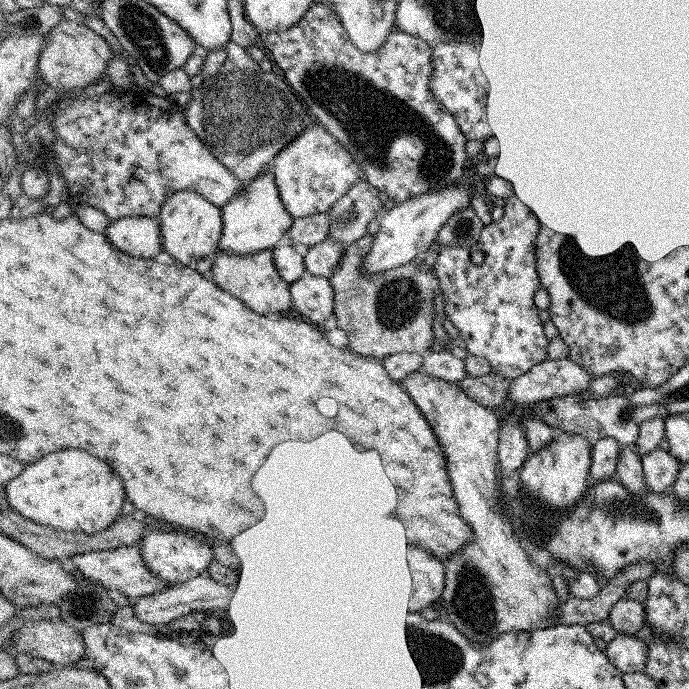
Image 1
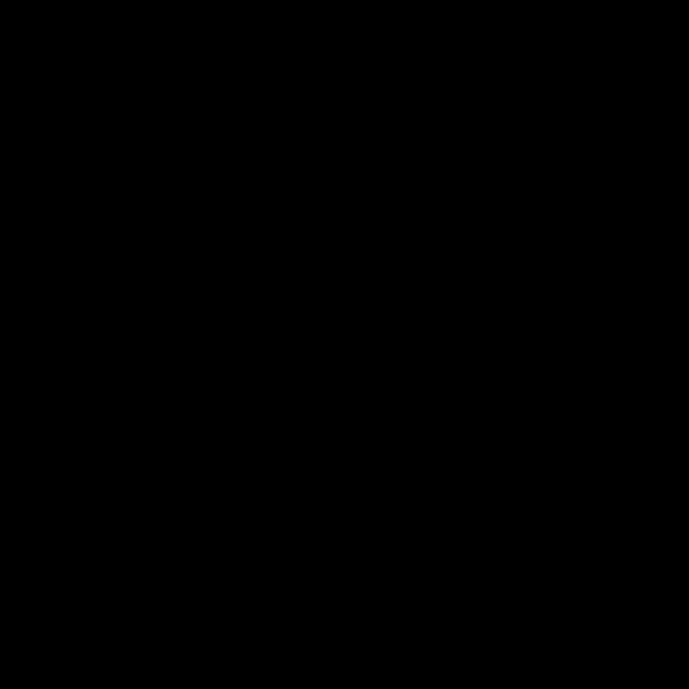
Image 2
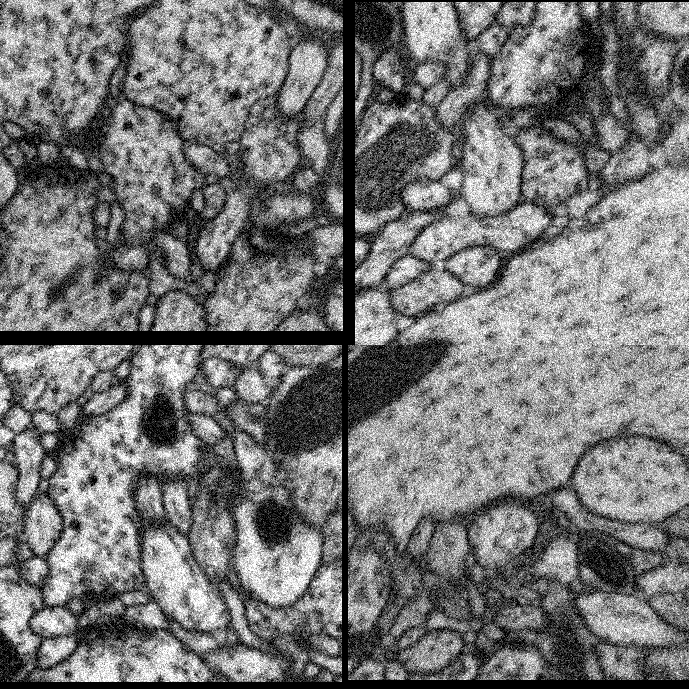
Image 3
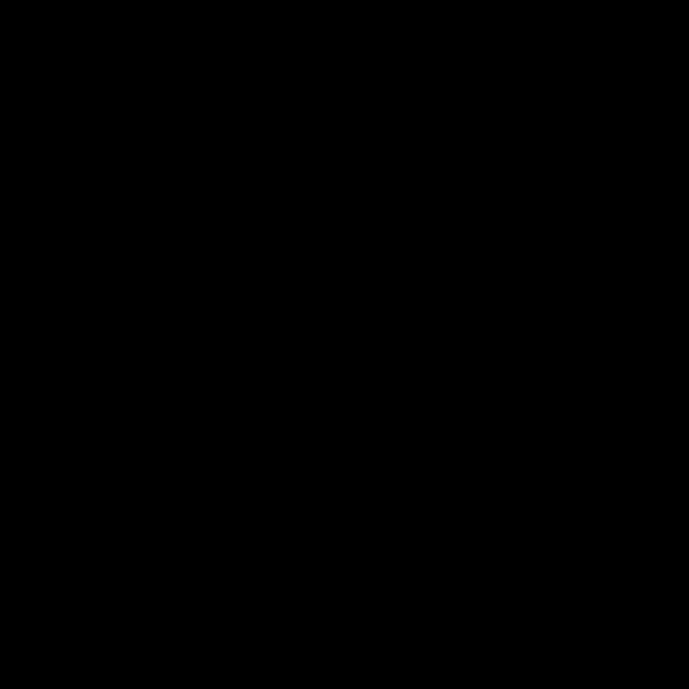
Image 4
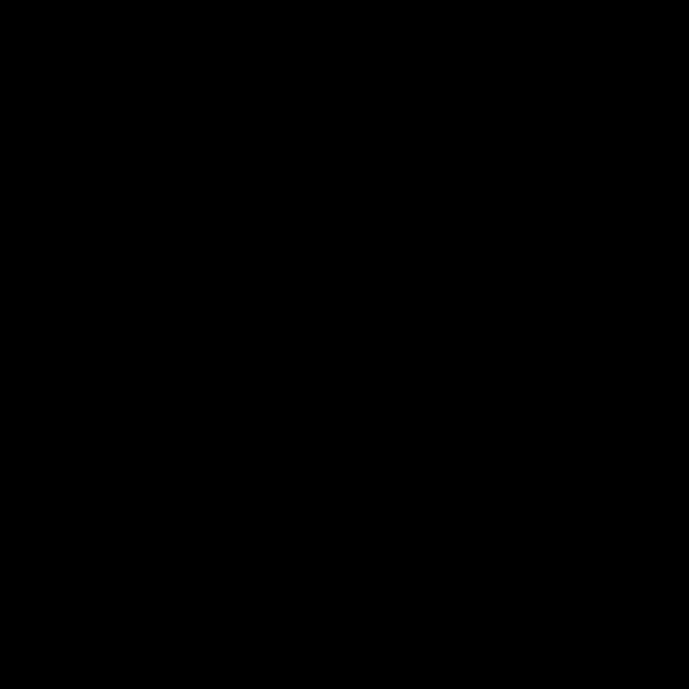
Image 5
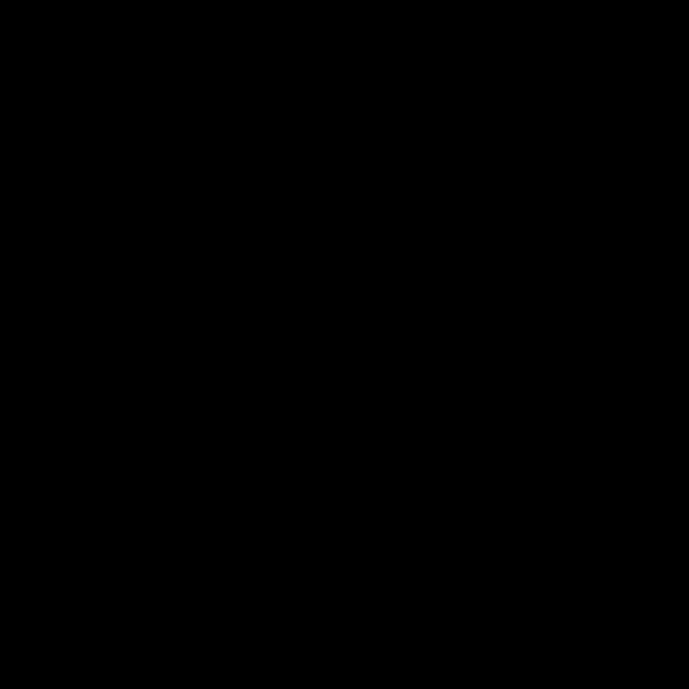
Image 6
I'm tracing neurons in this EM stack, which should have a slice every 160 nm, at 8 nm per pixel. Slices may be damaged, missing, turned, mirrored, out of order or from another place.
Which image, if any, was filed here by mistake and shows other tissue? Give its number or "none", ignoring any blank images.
none

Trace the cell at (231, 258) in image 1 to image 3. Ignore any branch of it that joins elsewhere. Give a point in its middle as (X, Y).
(434, 286)

